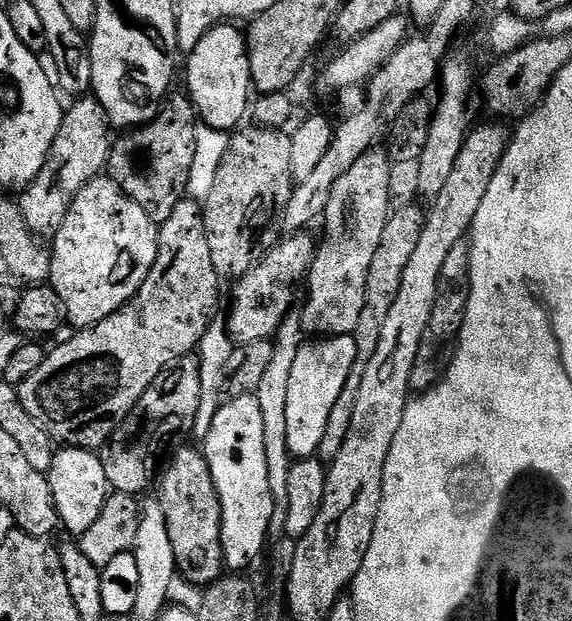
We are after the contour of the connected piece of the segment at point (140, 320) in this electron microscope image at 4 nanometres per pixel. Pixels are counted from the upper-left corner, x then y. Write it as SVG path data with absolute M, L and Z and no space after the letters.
M182 198L174 206L170 218L166 218L159 225L158 231L160 241L158 242L156 261L150 270L150 274L146 274L146 278L142 282L140 289L136 291L136 295L124 303L114 314L110 314L110 318L98 322L93 328L77 331L72 334L76 336L70 337L65 344L58 345L53 352L49 351L45 355L42 364L18 386L20 401L22 406L26 406L26 414L30 414L30 418L34 418L34 422L41 424L53 441L59 442L61 445L70 448L99 450L114 434L116 425L123 422L130 414L130 410L138 402L138 398L142 398L142 394L146 394L150 382L154 382L154 378L158 378L158 374L162 369L178 358L195 353L197 351L195 348L199 346L200 339L208 332L208 323L211 322L212 315L216 312L216 303L220 300L220 284L222 285L222 280L214 270L214 262L210 262L210 246L206 246L206 238L204 237L204 217L201 205L191 198Z

